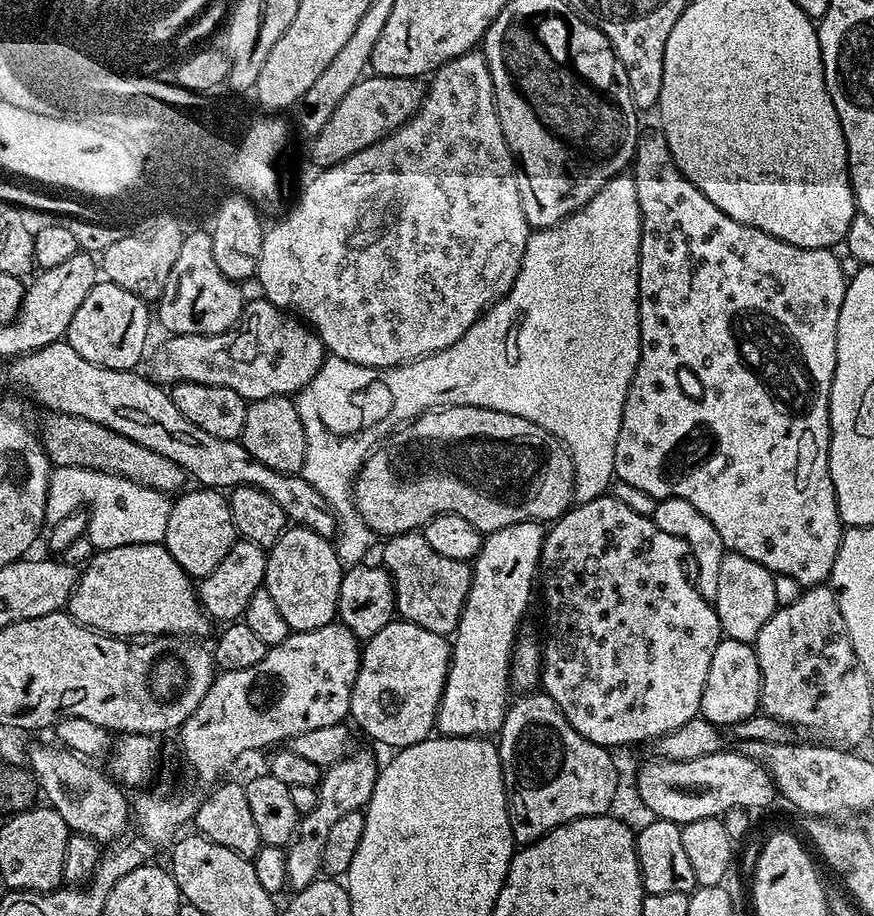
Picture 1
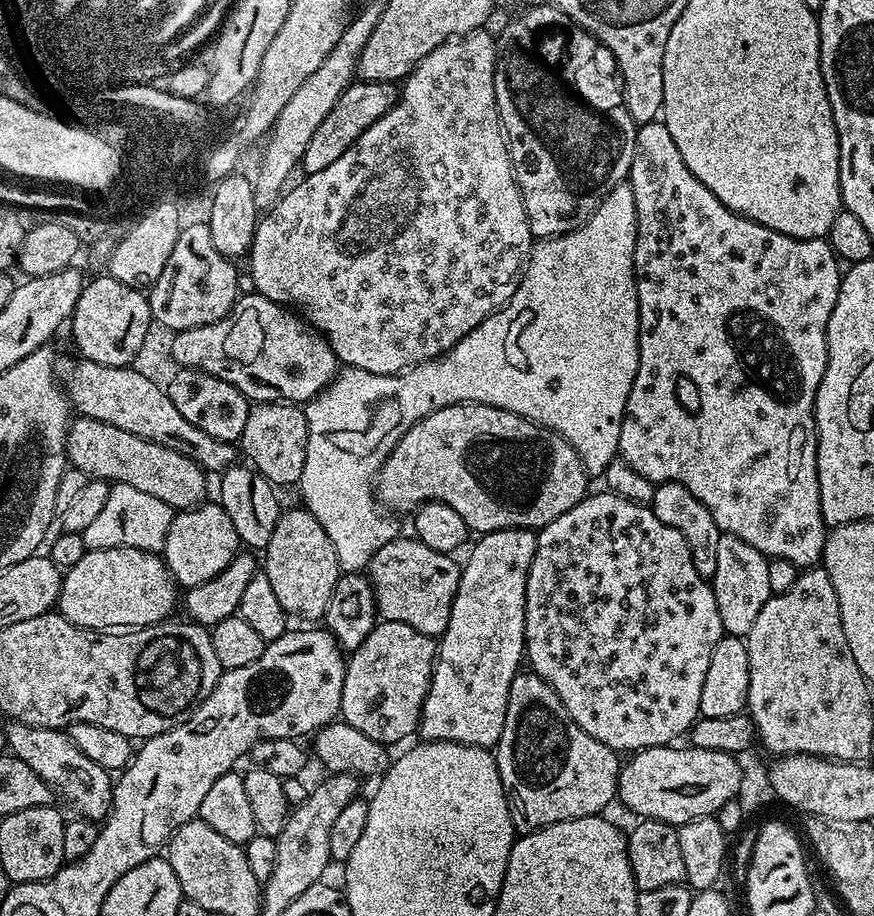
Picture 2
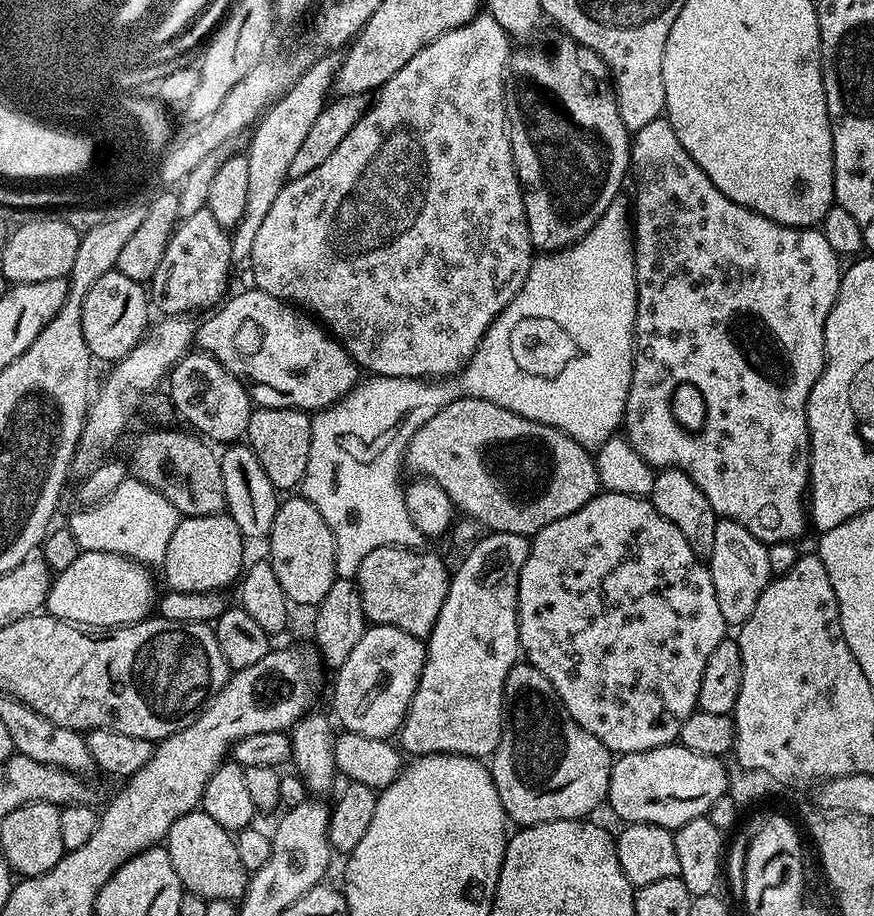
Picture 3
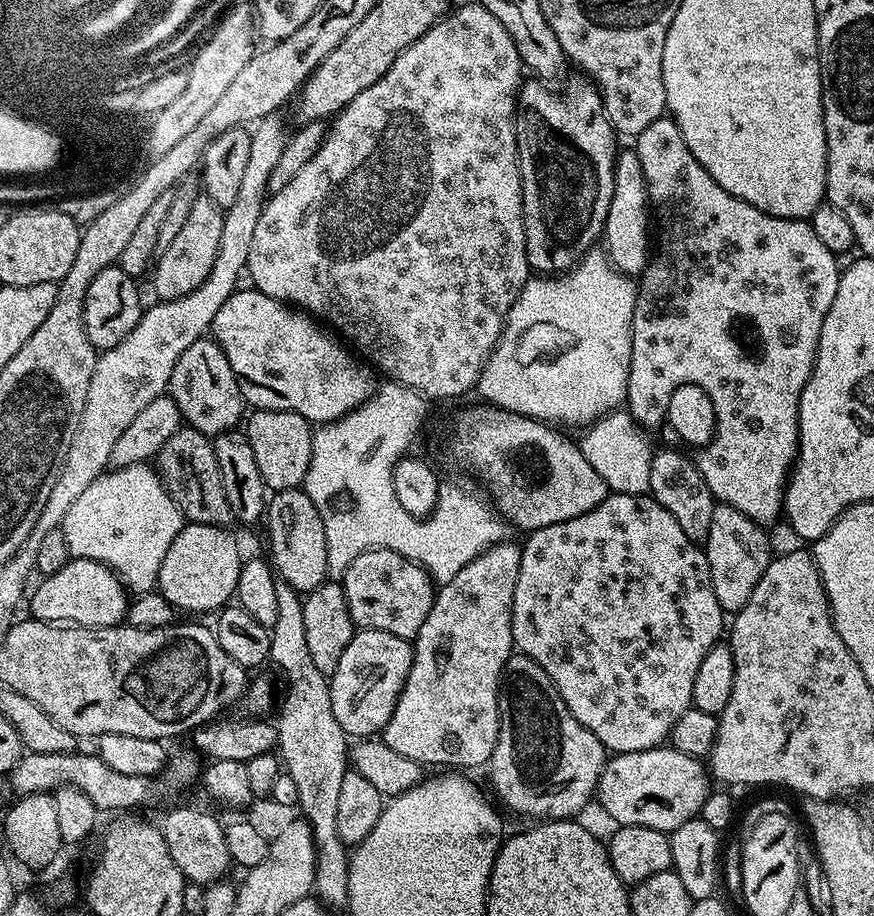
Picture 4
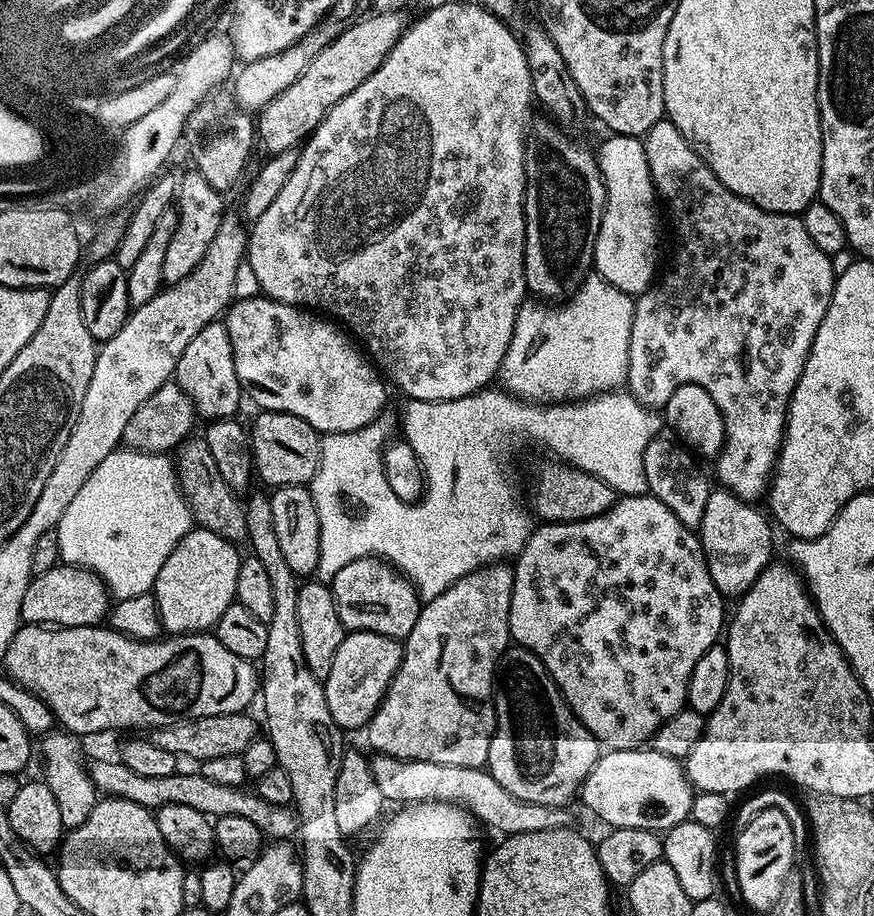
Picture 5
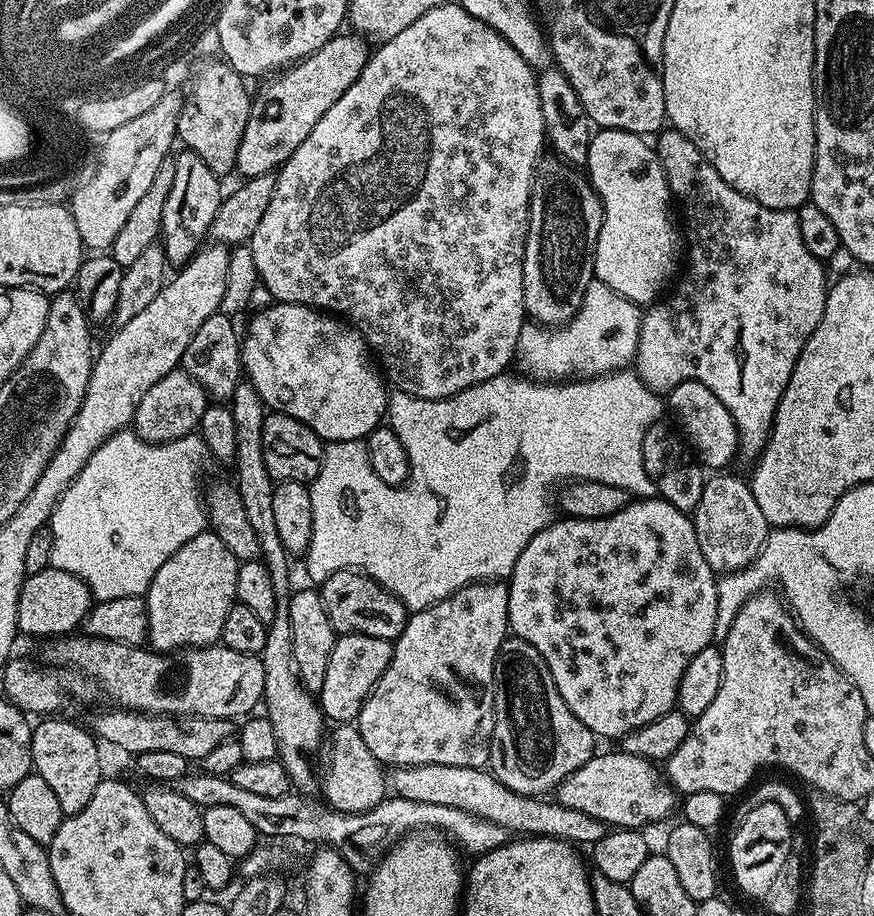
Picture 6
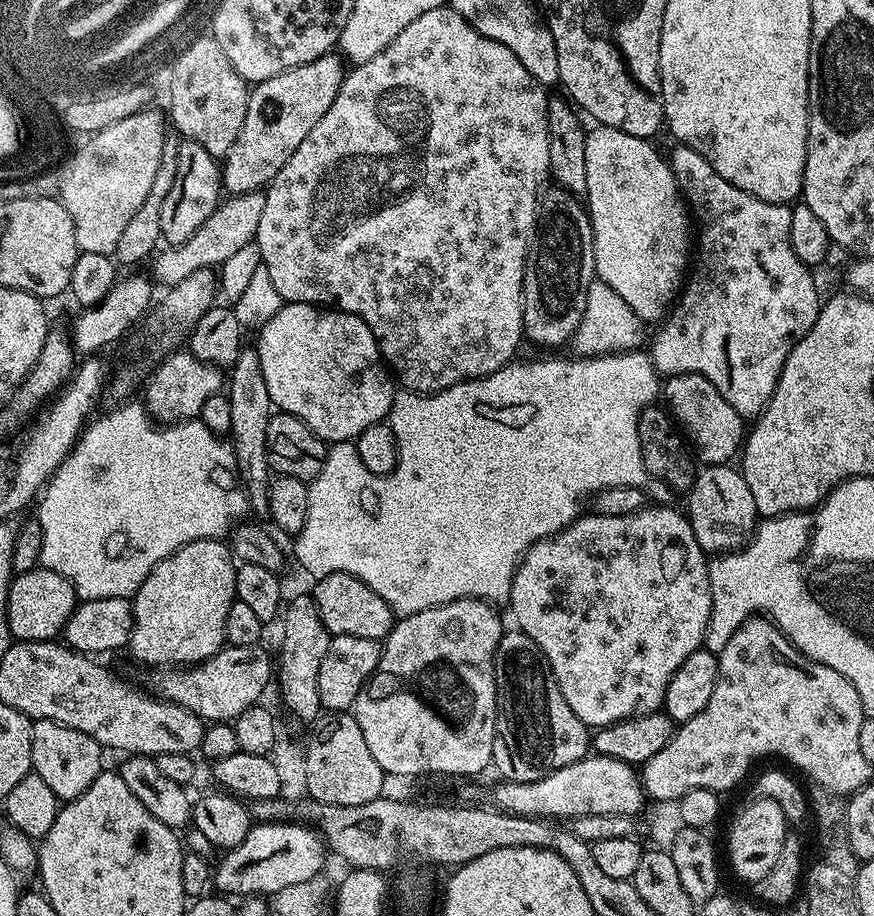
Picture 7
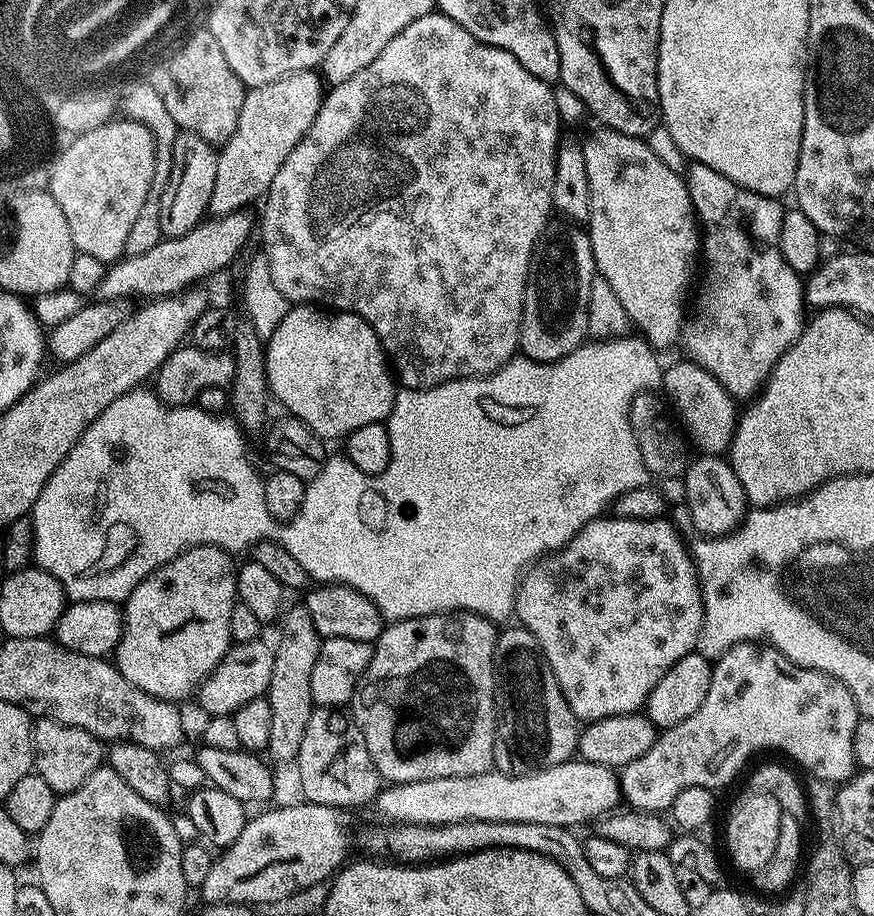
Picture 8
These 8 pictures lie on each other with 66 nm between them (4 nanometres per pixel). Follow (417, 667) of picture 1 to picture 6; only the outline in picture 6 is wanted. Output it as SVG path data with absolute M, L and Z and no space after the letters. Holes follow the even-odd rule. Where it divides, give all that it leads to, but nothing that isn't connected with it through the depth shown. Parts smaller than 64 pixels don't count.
M350 632L336 637L334 650L330 650L330 662L326 662L326 678L318 693L320 709L332 722L352 722L359 717L364 699L390 666L393 641L370 638L366 634Z

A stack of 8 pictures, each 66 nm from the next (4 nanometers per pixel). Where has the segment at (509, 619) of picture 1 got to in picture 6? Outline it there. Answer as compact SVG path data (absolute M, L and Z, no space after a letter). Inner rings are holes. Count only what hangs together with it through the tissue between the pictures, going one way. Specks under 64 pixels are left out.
M481 582L468 584L462 590L458 590L452 596L446 597L442 602L430 606L421 612L409 615L402 634L392 646L390 666L382 674L371 694L364 699L364 705L360 707L358 727L362 734L362 742L370 746L370 754L378 758L385 766L405 768L406 766L426 766L437 764L438 766L470 766L471 768L484 768L489 763L492 755L492 731L496 721L496 683L494 682L494 662L502 642L509 635L508 627L508 586L504 582Z

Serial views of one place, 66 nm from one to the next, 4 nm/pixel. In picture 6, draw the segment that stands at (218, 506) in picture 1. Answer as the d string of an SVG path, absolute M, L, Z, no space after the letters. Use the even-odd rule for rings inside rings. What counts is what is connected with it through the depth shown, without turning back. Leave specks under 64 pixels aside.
M211 530L199 532L186 546L182 546L166 562L162 570L154 574L150 582L146 599L148 602L148 639L147 643L157 652L175 652L177 648L207 648L215 645L222 634L222 622L230 614L230 606L237 603L236 555Z

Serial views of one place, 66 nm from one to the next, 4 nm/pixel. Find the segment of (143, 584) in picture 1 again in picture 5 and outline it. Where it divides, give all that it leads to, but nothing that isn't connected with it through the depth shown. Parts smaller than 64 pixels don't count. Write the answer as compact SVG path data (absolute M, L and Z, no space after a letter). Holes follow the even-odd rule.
M61 563L45 572L37 572L26 595L22 598L20 619L24 624L43 624L73 628L74 626L99 625L107 617L110 607L110 593L107 584L88 568L74 568Z

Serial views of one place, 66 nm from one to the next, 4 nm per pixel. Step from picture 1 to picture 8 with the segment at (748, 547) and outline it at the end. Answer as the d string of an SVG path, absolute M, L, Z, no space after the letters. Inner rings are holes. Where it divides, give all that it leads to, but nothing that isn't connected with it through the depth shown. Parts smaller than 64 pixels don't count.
M689 163L686 168L686 183L688 193L690 194L690 202L694 206L696 219L699 227L702 229L704 285L700 288L701 308L697 310L696 317L693 320L691 317L690 323L683 333L682 344L688 347L689 353L687 352L687 355L695 363L701 364L707 372L714 374L714 378L718 378L718 382L722 382L722 386L732 397L741 398L740 396L748 395L748 397L751 397L763 387L764 381L767 380L769 374L772 372L772 367L776 365L778 358L782 358L782 354L786 354L786 350L799 338L800 333L804 331L806 323L806 315L804 316L804 308L806 309L806 301L804 298L805 281L802 279L801 273L795 272L786 262L786 258L782 258L782 250L780 249L780 231L782 230L782 218L784 217L785 209L783 207L780 208L781 201L779 199L746 190L742 186L730 182L730 178L718 174L718 170L710 170L710 166L706 166L705 164Z

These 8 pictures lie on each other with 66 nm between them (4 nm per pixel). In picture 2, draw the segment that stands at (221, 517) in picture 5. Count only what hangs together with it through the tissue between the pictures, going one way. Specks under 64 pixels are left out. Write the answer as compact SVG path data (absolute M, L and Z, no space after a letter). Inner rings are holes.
M77 415L71 421L66 438L66 456L71 467L73 464L78 471L85 472L85 477L134 486L134 490L151 494L173 510L194 508L205 503L207 497L204 495L208 492L210 476L198 466L198 462L194 462L194 458L89 416Z

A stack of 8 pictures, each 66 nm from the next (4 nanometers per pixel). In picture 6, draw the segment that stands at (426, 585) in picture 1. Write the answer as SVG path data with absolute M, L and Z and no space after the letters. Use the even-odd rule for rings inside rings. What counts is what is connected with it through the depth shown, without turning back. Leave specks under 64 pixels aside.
M343 568L319 585L318 591L326 606L326 614L337 634L357 632L370 638L395 640L400 637L409 618L409 611L395 594L388 592L377 580L355 568Z

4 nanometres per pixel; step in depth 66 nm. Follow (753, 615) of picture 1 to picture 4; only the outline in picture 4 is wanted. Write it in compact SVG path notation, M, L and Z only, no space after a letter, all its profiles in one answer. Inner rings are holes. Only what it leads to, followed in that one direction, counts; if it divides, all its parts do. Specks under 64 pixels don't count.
M717 503L714 514L710 517L710 534L703 541L702 547L708 565L710 578L714 586L714 598L718 598L718 606L726 614L735 614L750 602L750 594L754 594L754 586L758 586L758 578L762 578L762 570L766 570L770 559L768 552L768 536L761 525L755 524L742 510L734 510L734 506Z

